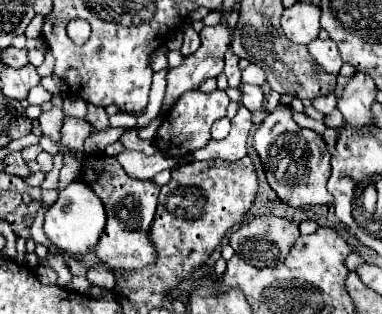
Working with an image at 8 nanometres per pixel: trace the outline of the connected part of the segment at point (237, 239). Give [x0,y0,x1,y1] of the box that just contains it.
[230,216,300,268]

